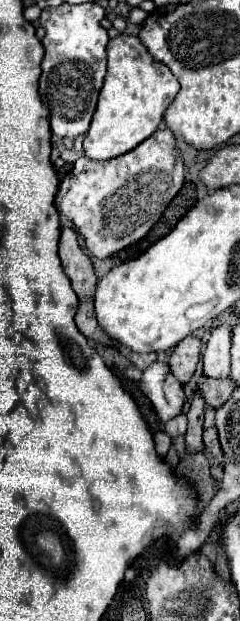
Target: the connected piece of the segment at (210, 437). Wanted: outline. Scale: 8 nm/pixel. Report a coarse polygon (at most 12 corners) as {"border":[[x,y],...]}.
{"border":[[207,428],[203,432],[205,448],[221,458],[223,450],[219,446],[217,428]]}

